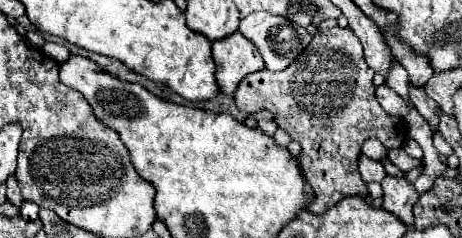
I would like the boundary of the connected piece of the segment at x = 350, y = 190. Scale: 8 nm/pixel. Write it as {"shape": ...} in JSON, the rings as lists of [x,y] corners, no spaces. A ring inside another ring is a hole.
{"shape":[[[334,26],[330,30],[314,32],[312,42],[286,70],[252,72],[240,82],[238,92],[234,94],[236,106],[242,112],[246,112],[246,114],[252,114],[258,110],[272,112],[278,128],[282,128],[286,134],[290,134],[292,140],[296,140],[302,146],[298,162],[300,162],[302,174],[314,194],[310,204],[306,204],[306,210],[312,214],[326,212],[330,206],[334,206],[338,200],[342,200],[346,196],[368,198],[368,184],[364,184],[364,180],[360,178],[360,172],[358,172],[358,158],[360,158],[360,148],[362,148],[364,140],[368,140],[372,136],[380,138],[380,142],[386,148],[400,148],[406,140],[406,130],[402,126],[402,120],[396,116],[390,116],[378,104],[372,78],[374,78],[374,72],[366,66],[364,56],[362,56],[362,44],[354,36],[354,32],[348,28]]]}

